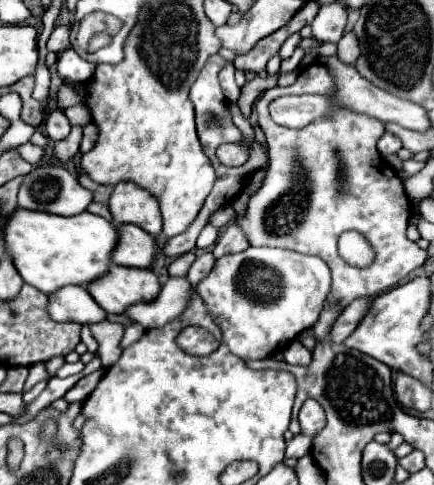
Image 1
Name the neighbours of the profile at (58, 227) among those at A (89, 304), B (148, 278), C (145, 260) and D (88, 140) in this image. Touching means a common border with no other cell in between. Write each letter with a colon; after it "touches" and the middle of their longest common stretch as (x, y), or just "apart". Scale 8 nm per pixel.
A: touches (67, 286)
B: touches (101, 277)
C: touches (117, 244)
D: apart

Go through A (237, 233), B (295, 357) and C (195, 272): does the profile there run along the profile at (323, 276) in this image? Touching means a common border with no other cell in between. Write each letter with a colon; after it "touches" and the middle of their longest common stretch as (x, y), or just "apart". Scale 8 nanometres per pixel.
A: touches (234, 253)
B: touches (288, 344)
C: touches (207, 275)

